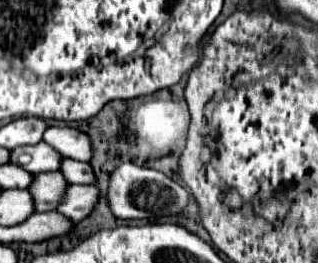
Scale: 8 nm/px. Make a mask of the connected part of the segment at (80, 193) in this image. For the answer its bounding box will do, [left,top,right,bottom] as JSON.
[59,185,99,223]

